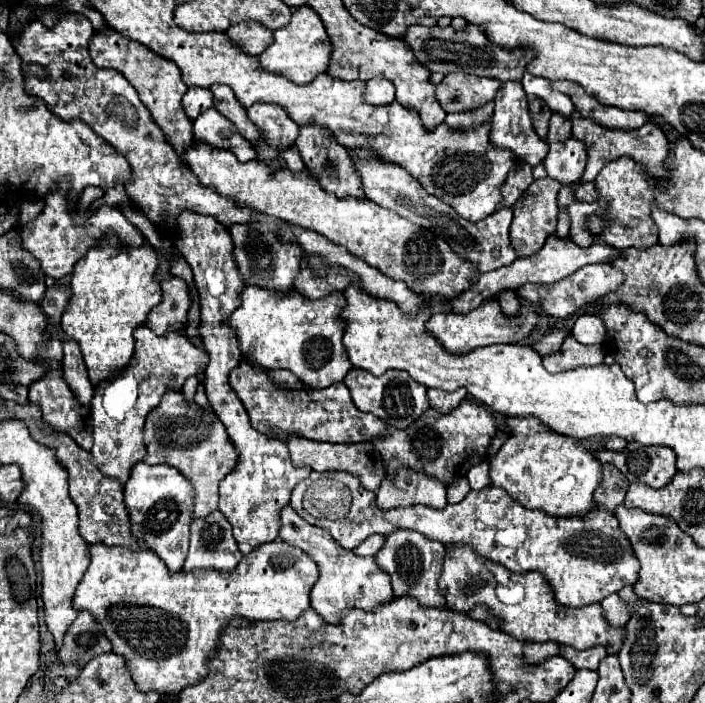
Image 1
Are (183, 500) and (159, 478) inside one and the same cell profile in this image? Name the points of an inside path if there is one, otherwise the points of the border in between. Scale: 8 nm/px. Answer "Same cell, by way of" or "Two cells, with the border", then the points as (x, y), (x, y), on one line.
Same cell, by way of (175, 488)

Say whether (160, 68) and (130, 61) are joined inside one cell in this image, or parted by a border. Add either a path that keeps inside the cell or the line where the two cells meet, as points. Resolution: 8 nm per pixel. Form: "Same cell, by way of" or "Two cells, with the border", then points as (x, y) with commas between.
Same cell, by way of (144, 71)

